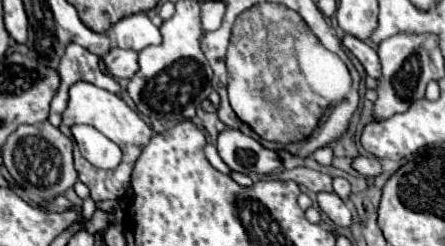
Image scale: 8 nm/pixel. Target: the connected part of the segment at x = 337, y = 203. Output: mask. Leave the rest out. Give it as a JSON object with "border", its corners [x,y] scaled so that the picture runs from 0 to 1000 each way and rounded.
{"border":[[[717,780],[712,789],[717,846],[730,862],[748,911],[757,919],[784,919],[789,911],[789,862],[780,829],[748,780]]]}

